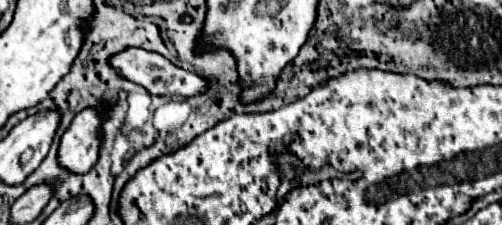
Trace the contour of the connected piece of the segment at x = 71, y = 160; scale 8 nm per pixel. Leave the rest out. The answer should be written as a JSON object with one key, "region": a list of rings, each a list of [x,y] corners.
{"region":[[[111,105],[85,107],[61,137],[59,163],[75,173],[87,173],[99,159],[103,145],[103,123],[105,113]]]}

